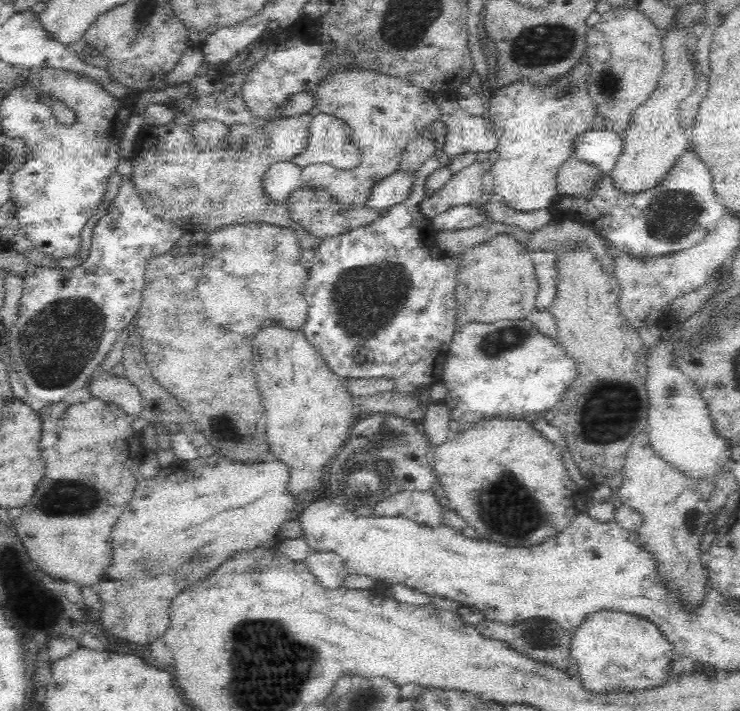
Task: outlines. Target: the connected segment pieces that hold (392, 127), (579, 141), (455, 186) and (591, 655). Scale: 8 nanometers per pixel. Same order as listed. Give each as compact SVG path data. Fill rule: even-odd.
M366 67L348 68L339 73L332 73L319 81L312 93L315 100L314 113L333 116L348 127L349 142L357 148L360 164L357 164L352 170L339 170L330 165L306 166L301 171L302 187L321 190L334 201L346 204L366 205L375 185L401 168L400 164L408 145L414 141L424 126L437 120L440 116L430 91L408 84L397 75L387 75Z
M601 127L576 135L571 142L572 157L590 164L600 171L600 181L586 192L598 190L600 182L613 172L622 150L622 136Z
M476 160L474 164L456 172L438 192L419 202L419 211L431 220L449 208L478 202L482 195L483 178L488 174L488 169L487 164Z
M600 610L580 624L572 635L572 658L578 662L582 684L594 692L632 692L660 684L670 672L673 646L663 636L658 625L650 619L628 614Z

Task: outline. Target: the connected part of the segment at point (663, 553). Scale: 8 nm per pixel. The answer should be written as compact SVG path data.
M640 434L634 444L630 446L621 473L621 485L617 487L616 495L623 505L633 508L641 516L641 524L637 528L639 547L644 549L656 565L657 582L663 586L667 594L671 594L679 606L694 614L698 608L704 606L706 600L706 586L709 572L706 568L706 552L702 550L702 538L706 534L706 524L710 522L708 501L712 498L714 482L708 480L690 480L684 478L677 470L673 470L668 463L658 458L651 446L648 446L648 436Z

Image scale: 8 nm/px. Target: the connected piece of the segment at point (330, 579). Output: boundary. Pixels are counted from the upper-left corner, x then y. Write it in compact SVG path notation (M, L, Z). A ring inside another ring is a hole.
M311 550L304 561L320 586L328 590L343 586L348 572L339 554L332 551Z

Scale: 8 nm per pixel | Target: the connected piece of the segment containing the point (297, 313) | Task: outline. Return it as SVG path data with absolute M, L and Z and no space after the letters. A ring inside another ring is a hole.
M263 223L226 226L208 235L202 247L205 259L197 292L212 326L252 340L260 330L276 326L300 330L308 318L303 296L306 270L300 265L302 247L296 233Z

